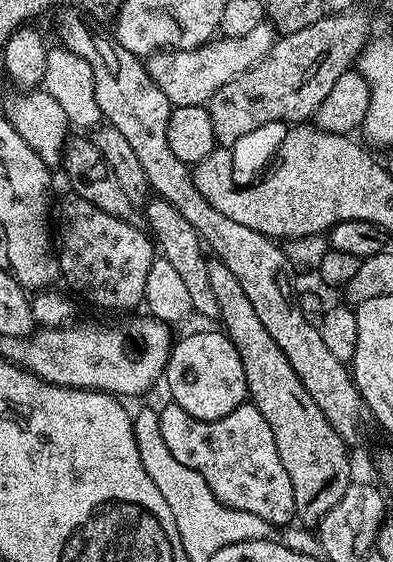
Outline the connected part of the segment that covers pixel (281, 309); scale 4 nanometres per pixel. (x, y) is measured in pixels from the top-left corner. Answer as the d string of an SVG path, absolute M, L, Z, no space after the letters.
M83 16L80 17L69 19L68 26L64 29L62 45L71 53L76 53L82 59L86 59L86 63L90 63L90 67L94 71L94 95L98 99L101 118L107 124L114 126L130 142L130 148L134 150L134 155L142 162L142 171L146 171L151 192L159 200L169 201L171 205L178 207L178 211L182 211L182 216L190 222L190 227L196 229L196 234L200 236L201 242L211 252L212 249L216 252L213 253L215 260L226 263L226 267L230 267L230 272L237 277L242 291L246 291L247 297L250 298L250 304L253 305L258 319L262 319L262 324L266 326L266 331L270 331L274 343L278 343L278 347L282 347L282 355L286 355L286 359L290 359L290 367L294 367L298 379L302 379L302 387L306 387L306 391L310 391L310 399L314 399L314 403L318 403L318 407L322 407L322 415L326 415L330 427L334 427L334 431L338 431L344 444L355 447L367 435L368 428L373 428L372 412L362 399L356 382L352 380L349 366L343 361L334 359L334 354L326 348L326 343L322 343L319 329L315 329L303 319L297 301L298 293L292 290L294 265L289 254L285 250L283 253L276 246L279 244L273 238L262 235L258 231L250 231L250 227L242 227L242 223L234 223L234 219L226 219L226 215L222 215L222 211L214 211L214 207L210 207L210 203L206 203L206 199L202 199L202 195L198 195L198 187L194 187L192 182L191 168L184 165L182 159L178 159L178 155L174 155L174 151L170 151L170 139L166 139L166 127L170 123L170 115L174 107L168 102L166 95L162 95L162 87L158 87L158 83L154 83L154 79L148 73L147 64L139 57L129 56L127 58L128 81L120 81L121 54L114 44L113 38L111 36L103 37L100 33L92 33L91 27L87 25L89 22Z

